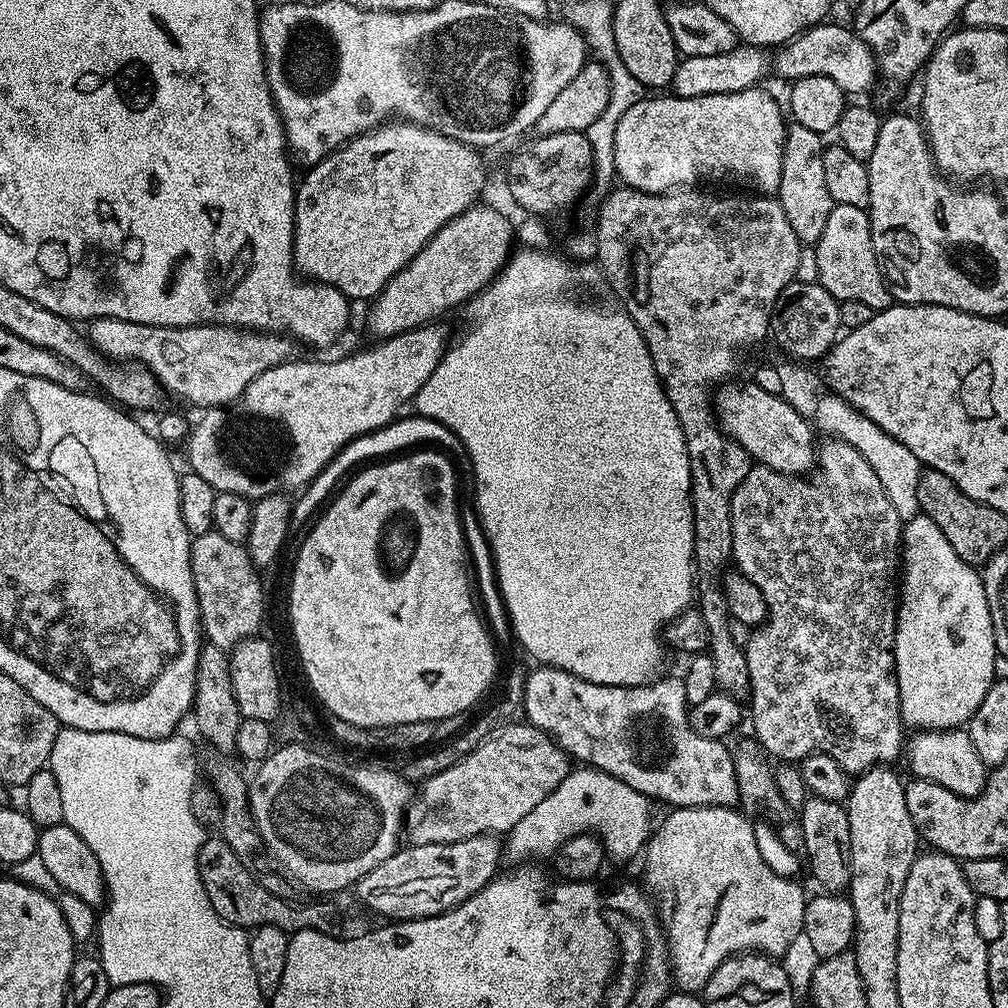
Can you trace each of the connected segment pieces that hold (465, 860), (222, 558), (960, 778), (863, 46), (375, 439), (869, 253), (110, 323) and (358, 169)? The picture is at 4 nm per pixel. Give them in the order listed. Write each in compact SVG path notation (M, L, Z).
M485 834L482 836L475 836L474 838L466 838L462 842L450 842L449 844L414 844L411 846L401 847L390 858L386 858L386 862L382 862L378 866L374 866L374 870L370 870L370 874L366 874L359 882L354 886L354 893L369 908L372 912L377 912L380 916L388 916L389 921L399 922L402 920L418 920L422 916L440 916L443 912L449 912L452 908L457 908L464 900L469 900L474 894L478 894L478 890L482 890L486 887L490 881L496 879L498 875L498 869L496 867L500 864L500 856L502 860L502 844L500 844L495 835Z
M213 530L193 539L190 566L203 639L225 650L253 639L264 620L264 588L260 585L261 573L248 558L247 547L222 538L222 534Z
M963 727L920 730L913 736L906 748L906 760L908 756L915 779L938 782L938 786L946 786L959 796L977 796L986 786L989 765L978 758L978 750L974 750L974 742L970 742L970 734Z
M821 22L783 45L775 53L777 56L774 56L774 72L785 82L811 76L825 76L833 82L838 82L838 86L842 86L846 94L866 91L878 80L875 56L868 49L868 44L862 42L851 27L843 28L840 24L828 23Z
M409 414L402 416L386 427L377 431L368 432L366 435L357 436L333 458L315 478L303 489L293 501L291 514L291 526L289 531L296 534L317 515L317 512L325 505L329 496L339 487L339 484L358 466L373 460L386 458L405 450L421 446L437 446L446 450L450 448L454 452L460 452L463 444L459 438L446 426L442 426L434 419L426 419L425 416Z
M833 204L830 218L826 218L826 226L822 229L822 238L816 240L814 247L818 262L816 280L835 300L862 302L877 310L892 307L892 290L878 266L868 213L865 209Z
M102 318L93 320L87 325L86 339L93 344L103 356L112 362L135 362L149 368L156 375L156 381L169 397L177 396L188 404L197 404L200 410L227 406L237 400L266 370L279 364L286 364L293 359L293 341L287 335L259 330L241 330L226 328L218 324L196 324L193 328L163 328L162 326L146 326L138 322L126 322L118 318Z
M385 122L371 132L364 132L361 136L354 137L335 152L328 153L324 159L311 165L305 171L308 173L305 174L304 180L302 176L296 189L296 221L294 222L292 258L296 262L297 273L317 284L334 286L343 296L347 296L349 301L371 301L379 296L380 291L388 285L390 280L428 245L430 238L434 238L434 234L442 230L442 226L458 218L458 214L462 214L481 199L480 191L484 188L484 160L480 156L483 155L471 144L463 144L454 138L435 132L432 128L423 128L421 124L407 122Z

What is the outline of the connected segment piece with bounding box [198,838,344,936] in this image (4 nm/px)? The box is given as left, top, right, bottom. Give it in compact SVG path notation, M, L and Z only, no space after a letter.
M219 838L205 839L198 850L198 874L202 878L202 886L210 898L210 906L214 906L223 920L234 924L237 928L255 930L262 926L278 926L286 933L301 932L304 928L318 930L327 936L340 936L344 920L340 912L332 904L312 904L303 908L300 904L291 904L280 896L271 892L268 884L260 884L242 862L226 846L226 842Z

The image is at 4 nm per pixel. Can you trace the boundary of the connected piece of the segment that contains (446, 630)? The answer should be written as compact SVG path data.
M416 450L399 458L388 458L361 467L331 497L318 519L307 529L308 537L300 544L300 553L292 568L292 585L288 588L288 616L292 619L296 652L300 655L300 664L304 667L304 676L308 679L313 694L324 703L328 714L342 718L342 722L350 722L350 726L377 728L398 726L402 722L441 722L451 716L460 716L483 698L484 691L491 686L492 679L496 676L497 645L474 599L474 580L466 559L466 533L460 525L460 508L456 505L456 472L443 455L445 453L440 450Z

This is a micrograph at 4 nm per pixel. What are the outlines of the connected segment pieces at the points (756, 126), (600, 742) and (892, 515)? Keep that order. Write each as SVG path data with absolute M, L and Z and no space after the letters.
M757 86L738 90L730 94L706 94L698 98L682 98L675 94L656 94L651 98L642 99L640 102L630 107L626 114L618 121L618 128L614 133L614 162L619 179L629 188L635 188L638 192L671 192L683 189L685 186L696 186L699 180L733 180L736 184L741 184L741 189L752 194L776 194L779 193L782 182L782 158L784 157L784 124L785 113L782 111L782 104L775 100L768 92L763 92L763 87Z
M536 666L525 678L524 720L555 740L573 761L602 770L626 782L626 786L634 786L649 801L661 800L672 808L735 805L740 794L732 748L724 740L702 738L702 734L688 726L690 705L684 681L679 675L666 676L651 684L606 686L583 680L561 668Z
M831 438L825 439L818 448L818 471L811 478L805 478L804 476L788 476L785 472L775 472L763 466L752 467L750 474L746 474L746 478L738 486L738 490L734 494L732 518L735 524L732 533L732 560L740 575L750 578L750 582L754 582L754 586L758 586L758 590L762 590L762 598L766 598L766 606L768 607L768 619L751 633L748 644L744 646L746 661L749 667L750 699L752 698L752 728L756 731L754 736L760 747L764 749L769 757L775 758L775 756L777 756L776 760L780 762L802 762L808 756L813 756L815 752L825 752L827 756L834 758L834 762L838 762L838 766L842 766L845 772L849 774L859 774L877 766L891 765L893 762L896 762L892 760L898 759L899 756L901 759L902 749L906 744L906 736L904 740L906 729L900 719L900 699L898 698L898 682L896 681L894 646L896 645L898 573L902 568L902 521L898 514L898 510L894 510L894 502L890 502L890 498L886 494L886 490L882 486L878 474L874 474L874 466L870 466L870 462L866 462L866 458L862 458L862 454L858 454L858 450L854 450L854 446L850 446L841 440L833 440Z

